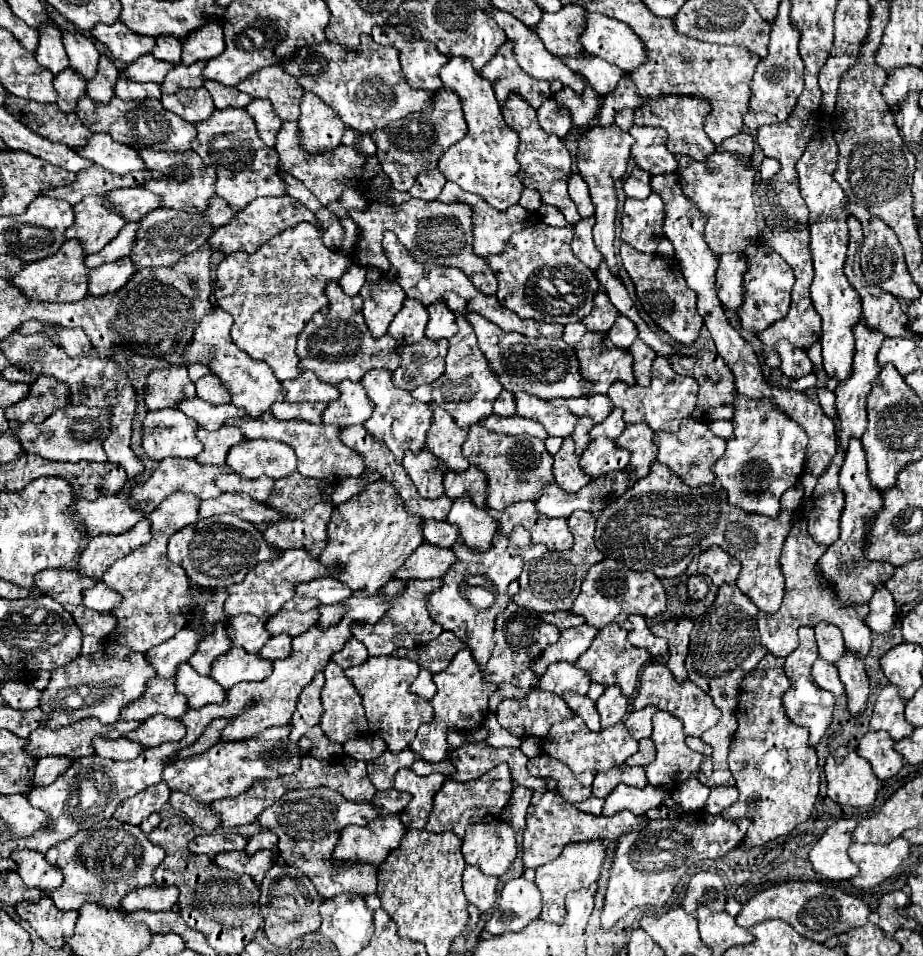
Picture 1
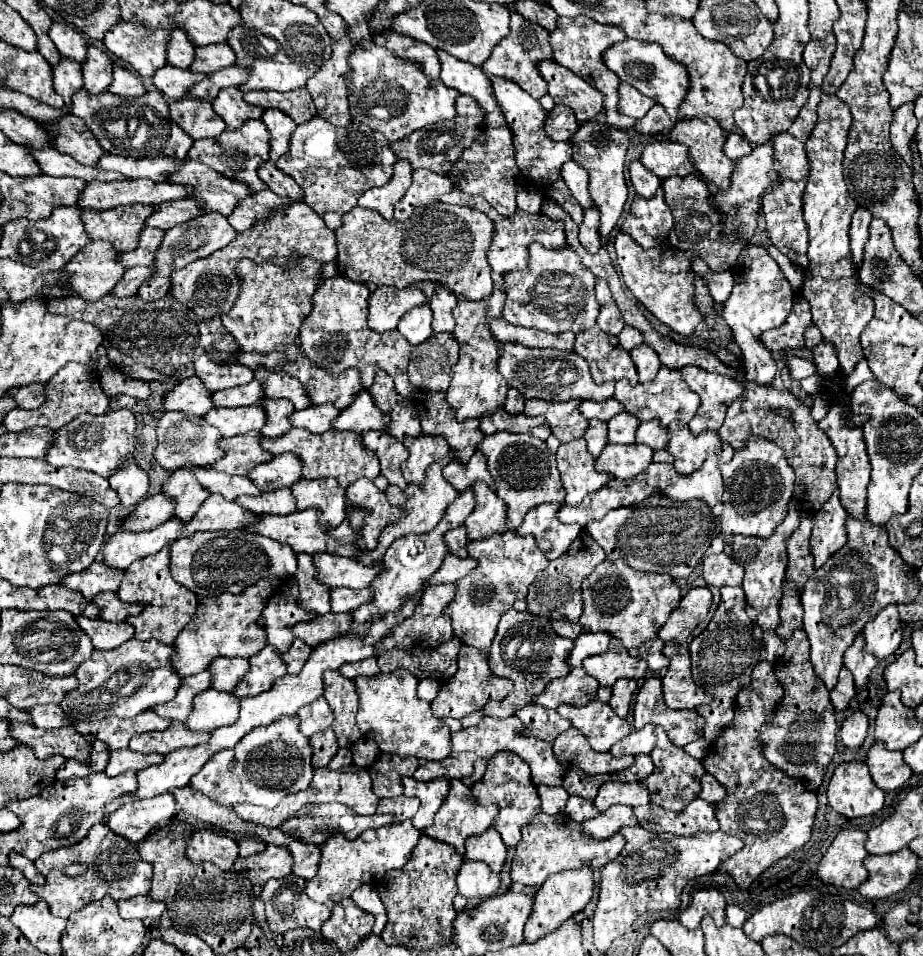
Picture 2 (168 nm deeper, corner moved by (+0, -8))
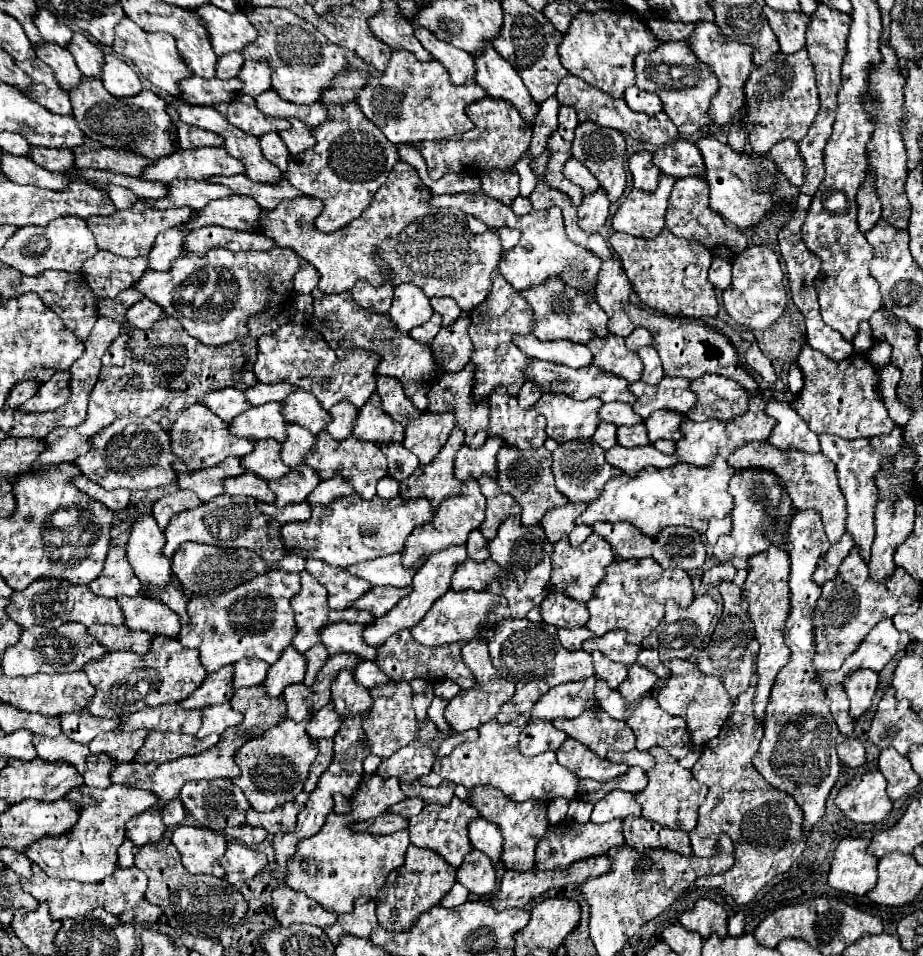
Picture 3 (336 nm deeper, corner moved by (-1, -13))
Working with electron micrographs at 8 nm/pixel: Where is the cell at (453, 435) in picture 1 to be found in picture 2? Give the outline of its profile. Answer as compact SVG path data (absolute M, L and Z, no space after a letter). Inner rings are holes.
M428 392L426 400L418 406L422 432L426 436L440 436L452 448L454 460L460 464L468 464L474 454L478 440L482 440L482 432L478 428L478 420L466 420L466 424L458 424L454 420L454 410L446 404L444 392Z

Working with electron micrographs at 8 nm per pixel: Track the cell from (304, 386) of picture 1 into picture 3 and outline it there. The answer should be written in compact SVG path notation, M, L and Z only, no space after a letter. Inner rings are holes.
M283 325L275 333L261 335L259 357L255 361L255 375L261 383L287 382L313 393L323 409L331 409L339 401L351 401L355 407L363 407L375 391L375 369L381 355L363 349L331 349L323 335L311 325Z

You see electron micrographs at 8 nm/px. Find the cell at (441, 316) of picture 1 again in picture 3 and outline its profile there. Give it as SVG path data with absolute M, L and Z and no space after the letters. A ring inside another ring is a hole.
M435 297L435 299L431 299L431 307L435 313L439 313L443 317L445 327L451 325L461 313L459 305L455 305L455 301L451 301L451 297Z

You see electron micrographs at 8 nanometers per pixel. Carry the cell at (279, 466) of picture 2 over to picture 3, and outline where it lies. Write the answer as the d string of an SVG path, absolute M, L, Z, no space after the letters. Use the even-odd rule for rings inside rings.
M303 465L303 469L291 469L291 473L287 473L287 477L281 477L279 481L269 481L271 489L277 495L277 501L275 501L277 507L287 507L293 503L307 501L309 493L319 483L321 483L321 477L309 465Z

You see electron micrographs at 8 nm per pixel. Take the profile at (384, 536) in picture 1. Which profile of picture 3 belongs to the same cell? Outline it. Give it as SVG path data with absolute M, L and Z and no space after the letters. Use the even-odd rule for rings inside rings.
M455 427L443 445L443 449L435 455L435 459L427 465L419 465L415 473L411 473L405 481L401 481L401 497L425 497L431 501L433 509L449 497L459 493L461 483L455 479L453 473L453 457L465 443L463 429Z

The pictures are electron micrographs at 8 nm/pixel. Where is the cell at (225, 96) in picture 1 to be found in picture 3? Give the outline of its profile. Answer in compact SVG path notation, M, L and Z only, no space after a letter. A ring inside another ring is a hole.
M243 95L239 97L239 101L235 101L235 105L229 105L227 121L235 125L237 129L241 129L243 133L255 135L255 137L261 137L271 131L291 129L287 119L275 119L275 117L267 117L265 113L261 113L255 107L255 99L249 95Z

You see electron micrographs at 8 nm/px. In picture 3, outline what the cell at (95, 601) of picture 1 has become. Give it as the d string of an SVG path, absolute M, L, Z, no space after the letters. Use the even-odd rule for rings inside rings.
M135 595L135 597L117 597L123 613L125 613L125 625L131 631L147 631L151 635L165 635L165 637L177 637L179 635L179 615L171 611L167 605Z

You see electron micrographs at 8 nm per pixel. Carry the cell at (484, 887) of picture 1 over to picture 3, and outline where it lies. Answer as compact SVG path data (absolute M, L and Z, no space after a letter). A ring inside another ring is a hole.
M473 849L471 853L467 853L463 865L457 869L457 881L475 895L491 895L497 887L495 867L487 859L487 855L479 853L479 849Z

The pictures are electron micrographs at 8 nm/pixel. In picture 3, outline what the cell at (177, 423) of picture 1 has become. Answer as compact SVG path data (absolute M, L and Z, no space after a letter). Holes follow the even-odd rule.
M195 403L189 409L185 409L177 417L177 421L169 429L169 433L173 439L173 453L175 453L175 457L179 457L179 465L183 465L183 469L187 469L187 465L191 465L191 469L211 467L211 465L217 465L219 461L223 461L231 455L245 457L255 447L255 439L233 435L229 431L229 423L221 421L203 403Z

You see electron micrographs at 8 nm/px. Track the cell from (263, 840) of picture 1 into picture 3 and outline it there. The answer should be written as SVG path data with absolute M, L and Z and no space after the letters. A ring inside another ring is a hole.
M229 843L225 855L219 859L219 865L225 869L227 883L235 885L241 879L253 879L267 867L267 857L251 847Z

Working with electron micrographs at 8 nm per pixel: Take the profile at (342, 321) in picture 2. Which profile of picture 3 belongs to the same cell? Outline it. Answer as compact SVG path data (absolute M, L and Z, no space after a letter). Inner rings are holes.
M349 293L339 295L323 295L321 299L313 301L313 317L311 325L323 333L325 341L331 347L341 349L365 349L375 351L381 355L381 363L377 367L377 375L389 375L403 383L403 389L407 397L413 401L413 405L423 411L427 409L427 393L435 381L445 373L443 367L437 365L431 347L427 343L419 343L409 337L409 333L397 331L395 323L389 319L389 315L379 315L373 311L363 309L357 305Z

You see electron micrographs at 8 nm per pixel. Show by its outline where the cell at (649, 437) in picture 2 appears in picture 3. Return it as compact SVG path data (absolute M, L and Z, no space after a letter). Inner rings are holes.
M659 409L659 411L651 413L649 419L645 419L645 427L649 431L651 443L655 443L657 439L679 441L683 437L683 433L681 433L681 423L683 421L685 421L685 417L675 413L675 411Z

